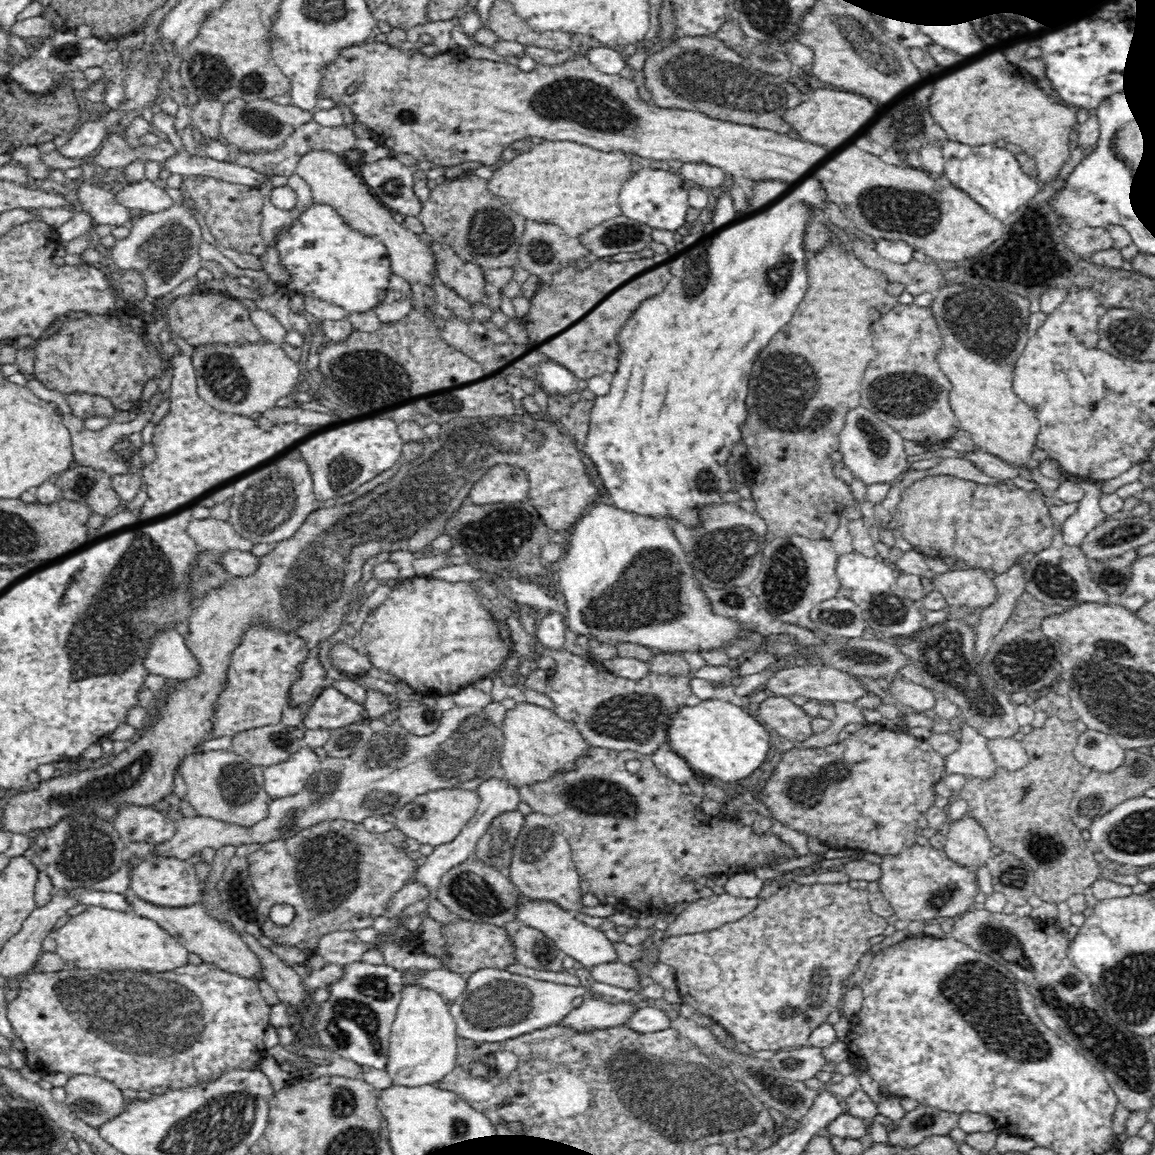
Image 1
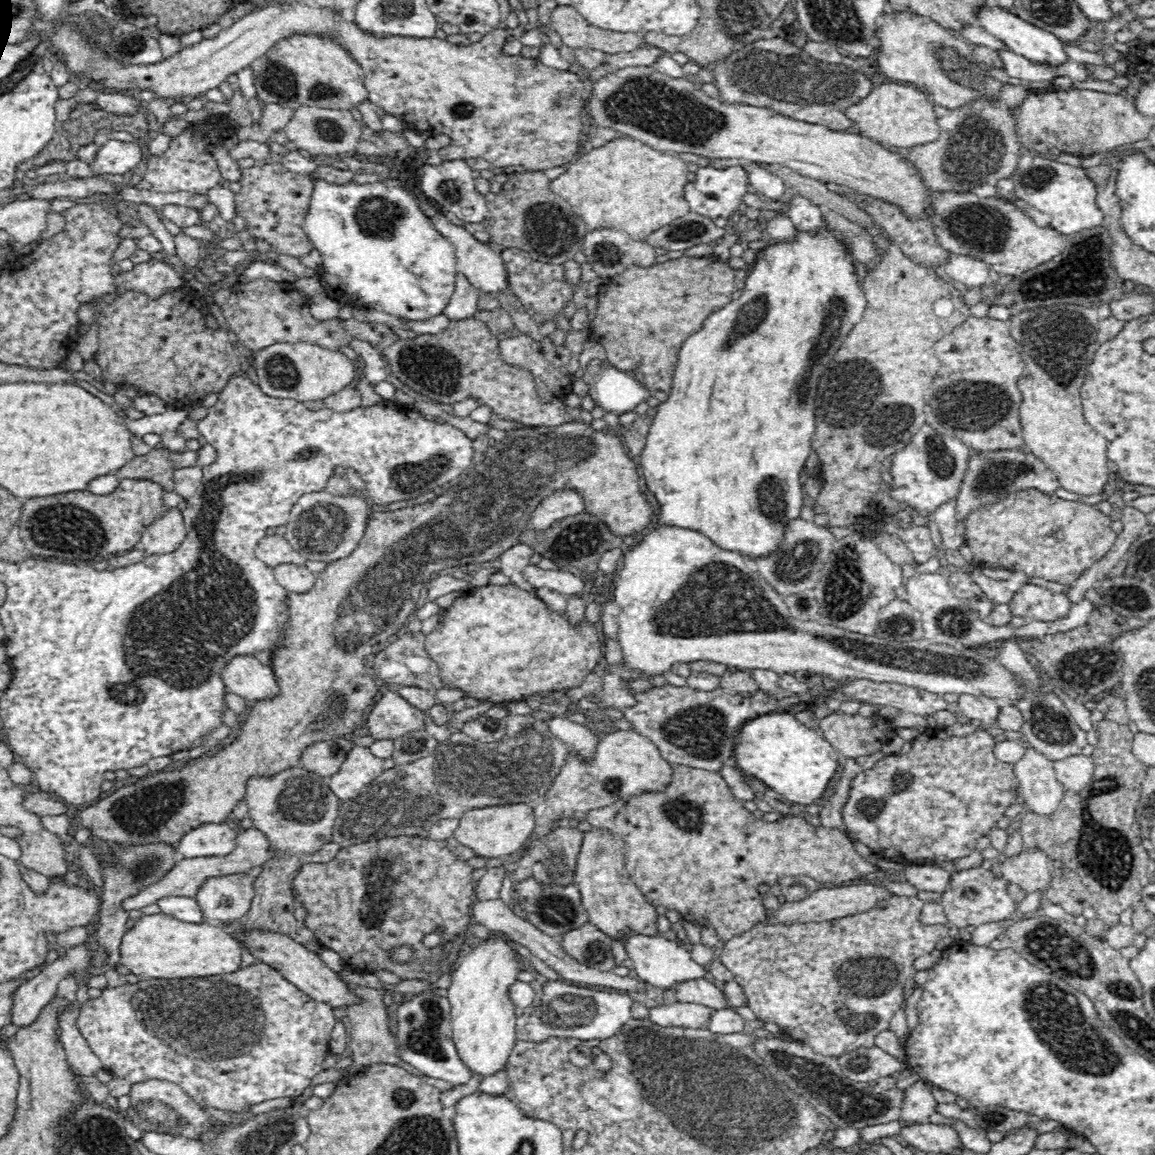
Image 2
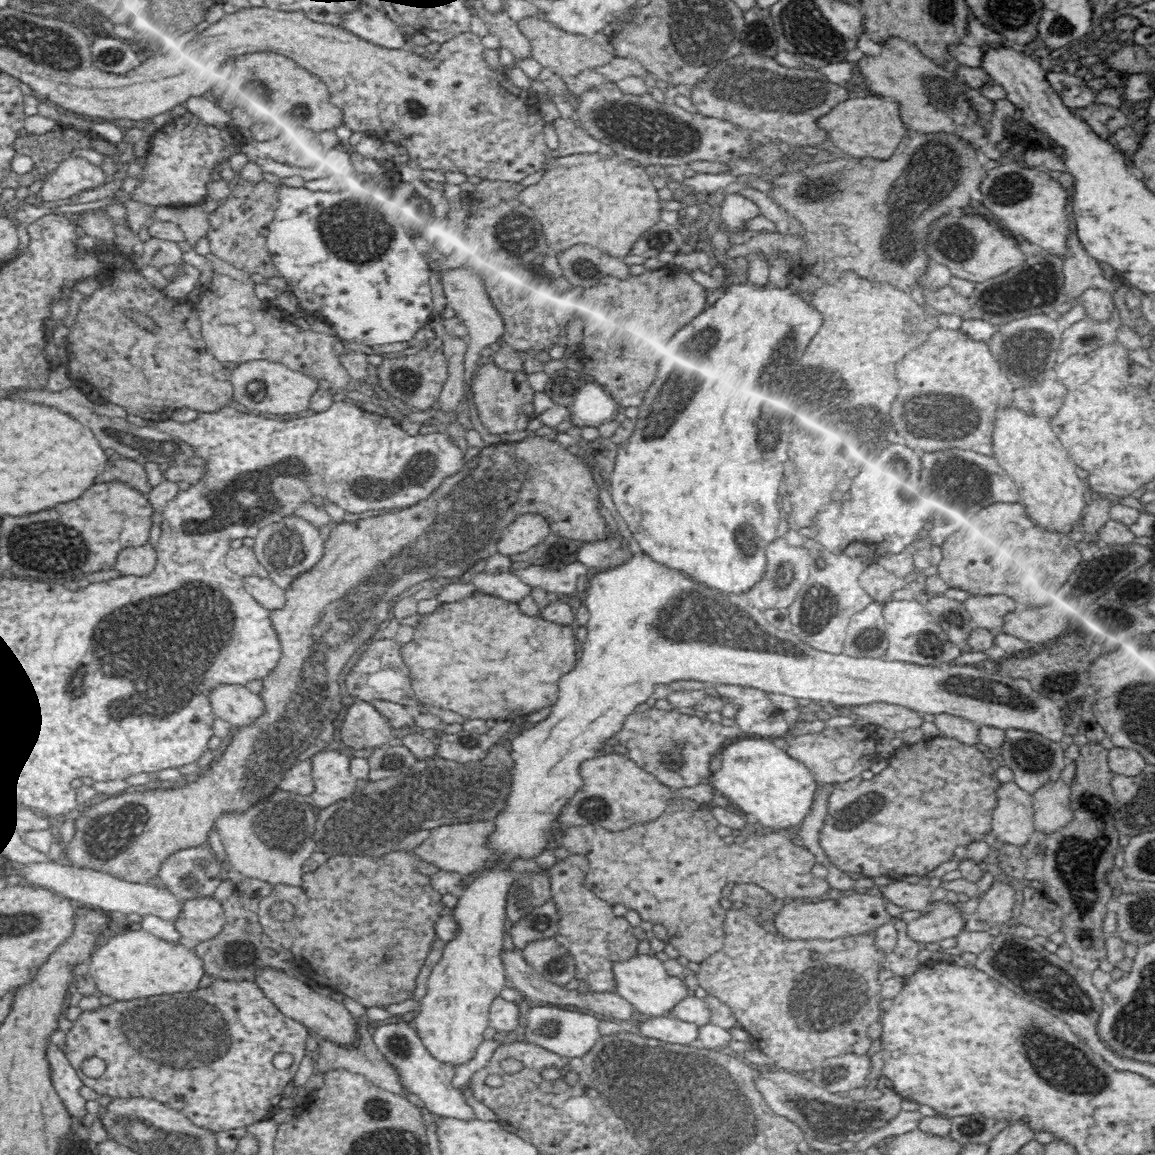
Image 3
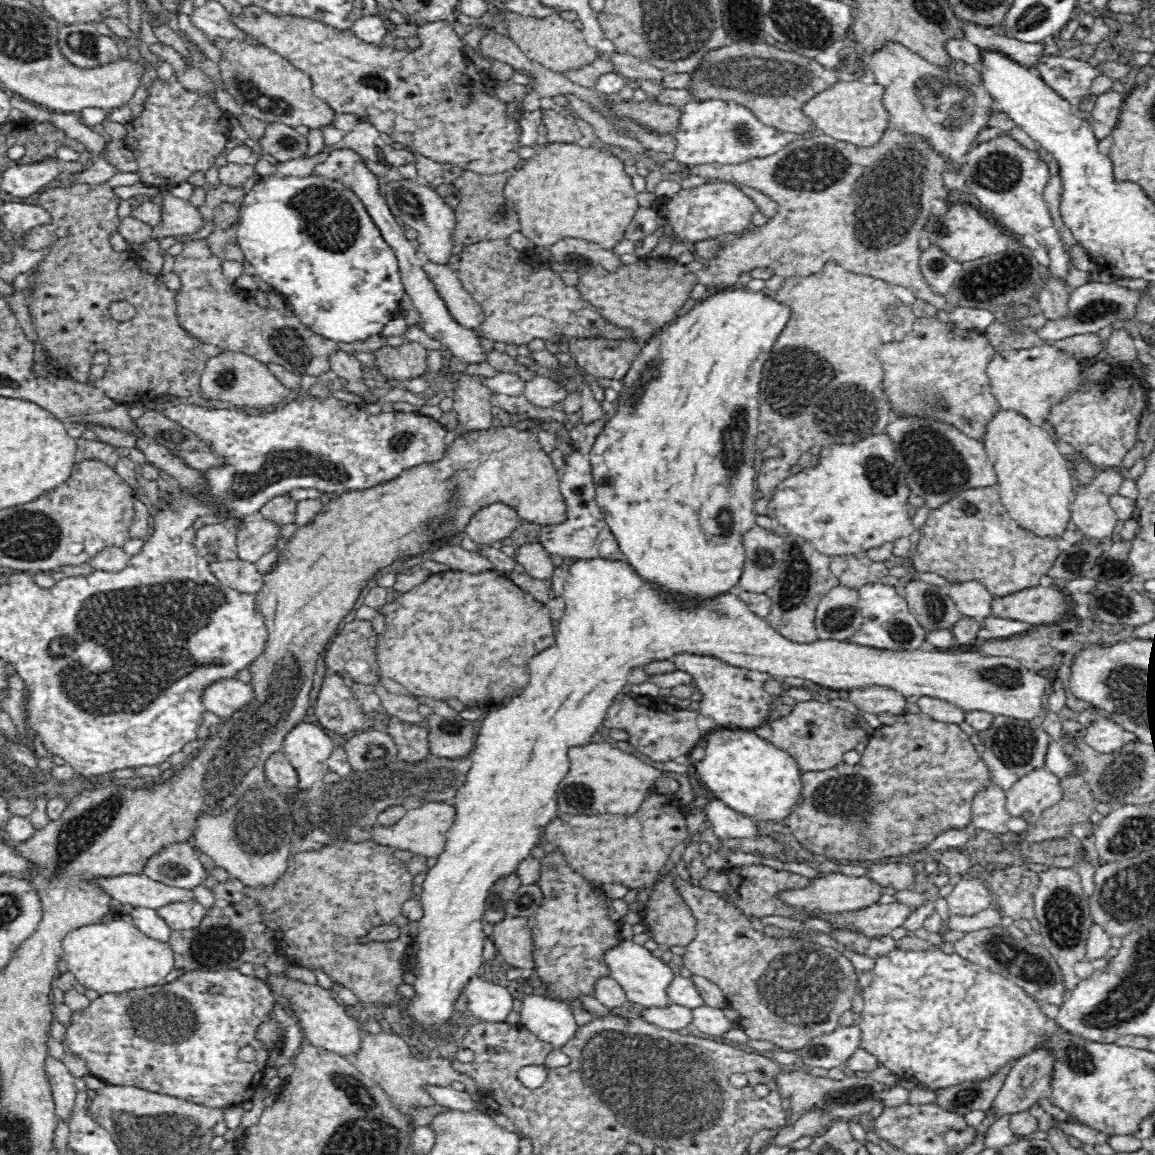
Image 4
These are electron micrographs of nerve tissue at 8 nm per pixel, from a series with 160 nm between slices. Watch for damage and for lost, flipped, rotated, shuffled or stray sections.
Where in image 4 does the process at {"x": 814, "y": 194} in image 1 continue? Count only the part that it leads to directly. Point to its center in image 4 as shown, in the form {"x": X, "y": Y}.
{"x": 674, "y": 472}

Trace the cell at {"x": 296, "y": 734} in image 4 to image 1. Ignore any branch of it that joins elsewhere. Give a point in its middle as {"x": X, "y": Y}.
{"x": 282, "y": 780}

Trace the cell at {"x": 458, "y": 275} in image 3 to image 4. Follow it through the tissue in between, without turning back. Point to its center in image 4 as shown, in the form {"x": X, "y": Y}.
{"x": 465, "y": 310}

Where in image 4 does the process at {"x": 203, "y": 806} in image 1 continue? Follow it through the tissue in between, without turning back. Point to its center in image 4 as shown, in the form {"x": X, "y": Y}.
{"x": 252, "y": 842}

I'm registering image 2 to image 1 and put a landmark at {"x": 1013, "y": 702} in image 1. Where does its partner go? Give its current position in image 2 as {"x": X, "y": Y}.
{"x": 1071, "y": 710}

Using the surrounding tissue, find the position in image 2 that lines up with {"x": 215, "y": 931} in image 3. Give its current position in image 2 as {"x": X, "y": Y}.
{"x": 246, "y": 917}

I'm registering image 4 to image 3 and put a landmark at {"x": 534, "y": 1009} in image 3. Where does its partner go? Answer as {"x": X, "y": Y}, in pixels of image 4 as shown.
{"x": 510, "y": 991}

